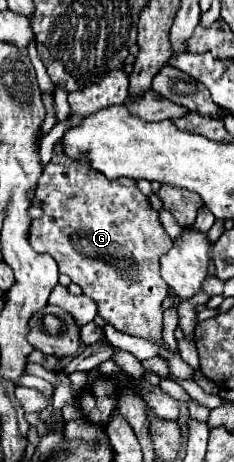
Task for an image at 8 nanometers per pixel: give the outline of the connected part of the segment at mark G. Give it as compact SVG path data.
M55 153L53 159L45 165L45 171L39 179L39 187L35 191L37 199L43 201L43 217L35 219L29 229L31 247L37 253L49 253L57 265L59 273L71 277L85 295L89 295L97 303L99 315L109 321L117 331L129 333L135 337L153 339L159 345L159 357L167 359L169 370L188 370L188 379L193 376L193 369L179 357L169 353L161 343L163 329L163 299L167 297L169 287L159 273L159 257L169 251L173 245L165 227L159 221L159 213L151 207L149 199L139 191L133 179L115 179L109 181L93 167L85 167L85 163L73 163L65 153Z

